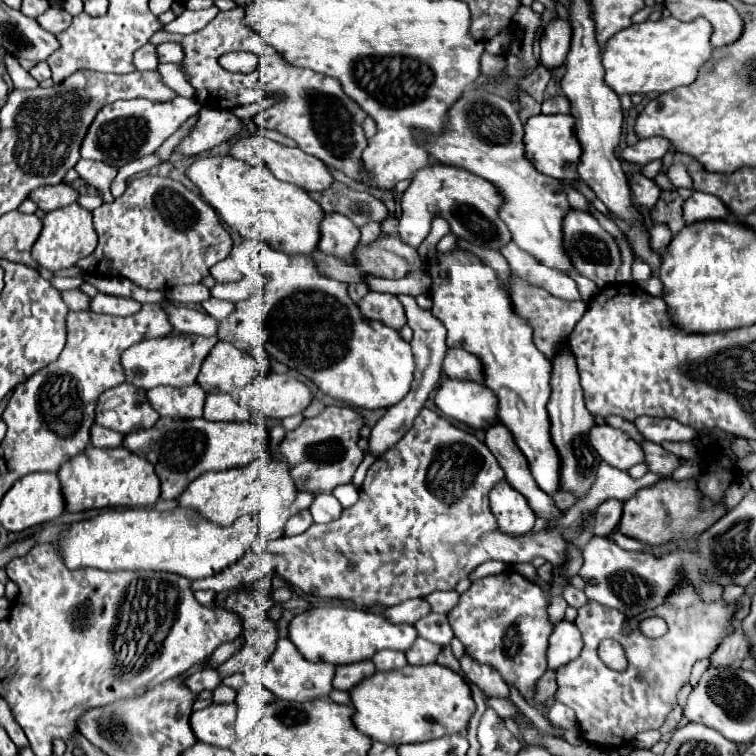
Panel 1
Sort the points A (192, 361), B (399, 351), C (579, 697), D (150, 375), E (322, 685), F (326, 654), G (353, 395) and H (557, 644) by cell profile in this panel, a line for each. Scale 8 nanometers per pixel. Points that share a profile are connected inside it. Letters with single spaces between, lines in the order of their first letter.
A D
B G
C
E
F
H

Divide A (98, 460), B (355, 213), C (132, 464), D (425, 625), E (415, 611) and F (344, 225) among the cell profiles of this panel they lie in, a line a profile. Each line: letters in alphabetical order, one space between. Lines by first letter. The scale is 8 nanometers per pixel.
A C
B
D
E
F

